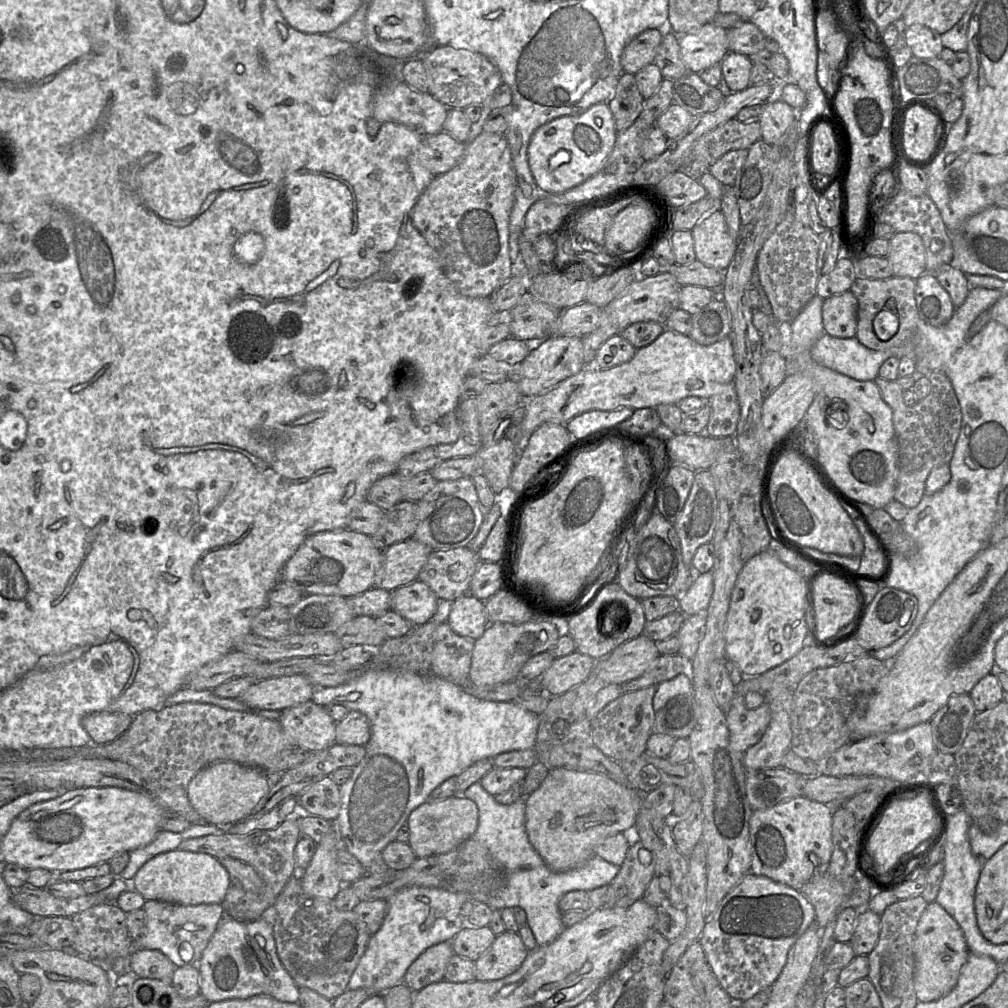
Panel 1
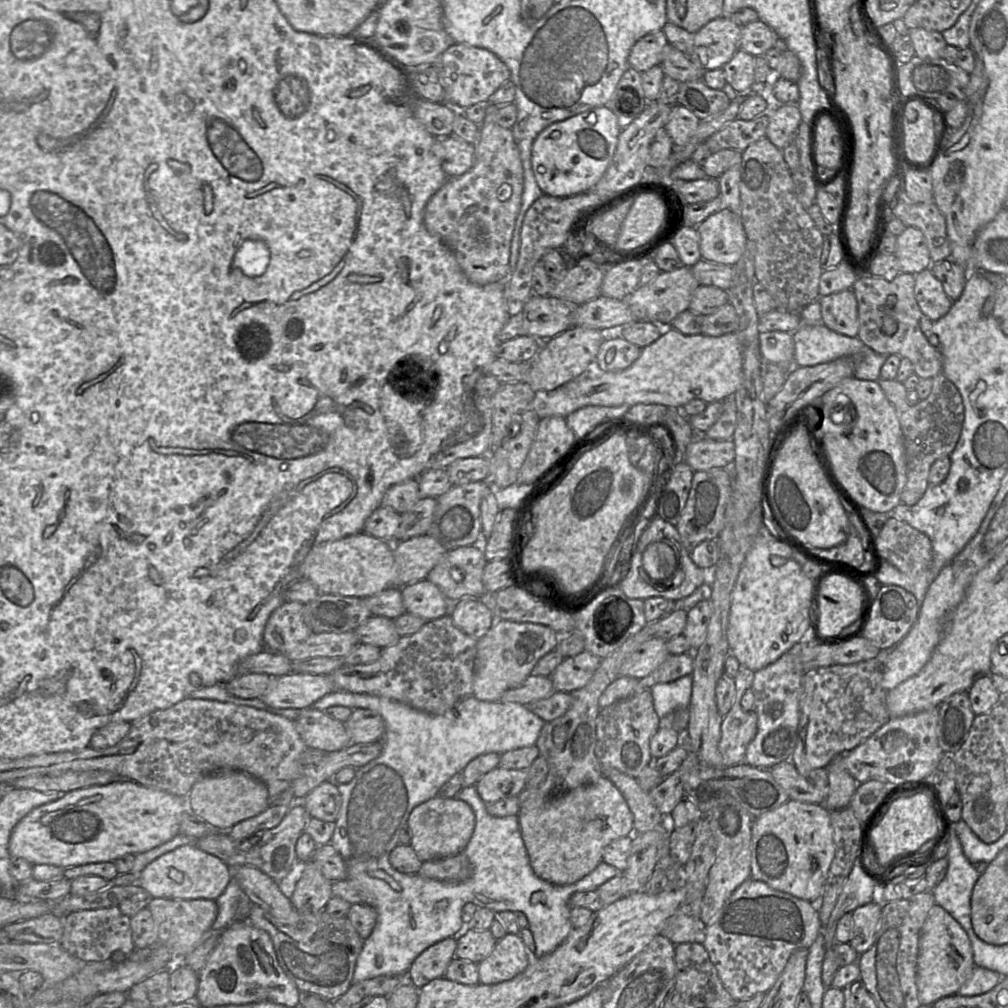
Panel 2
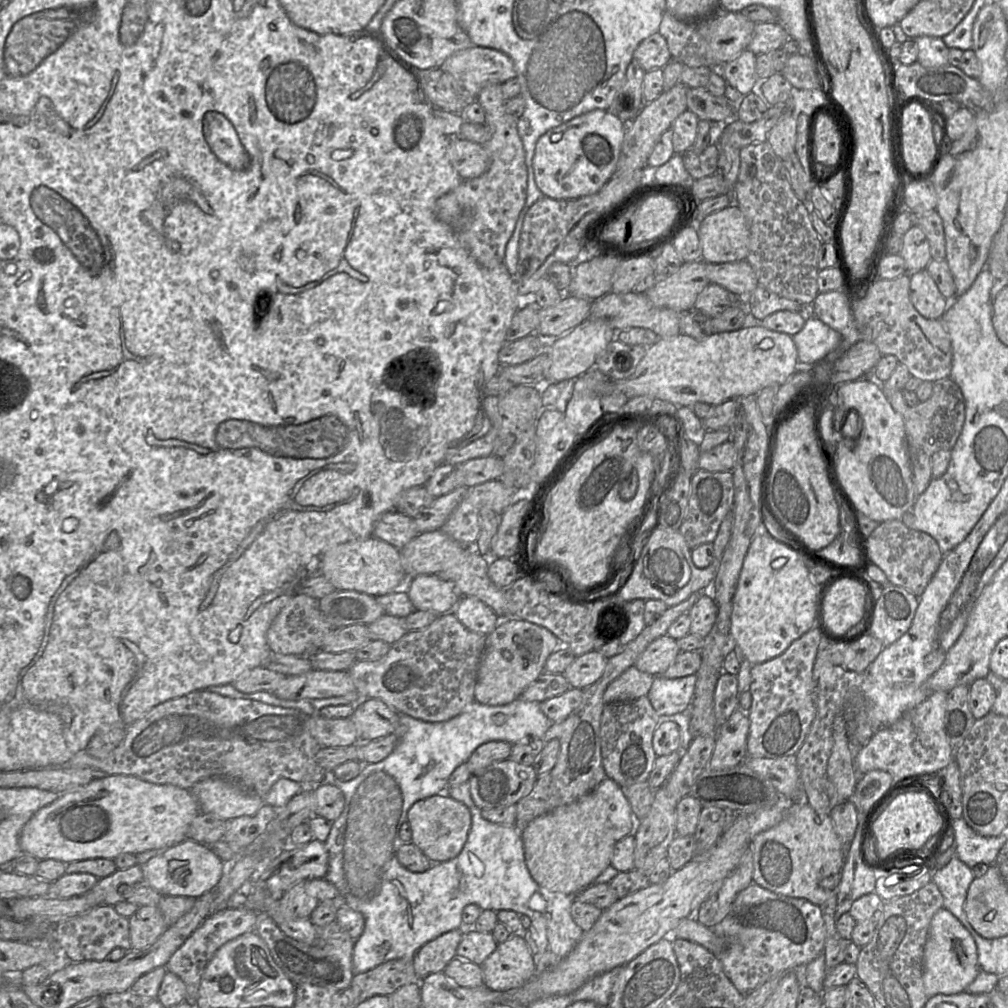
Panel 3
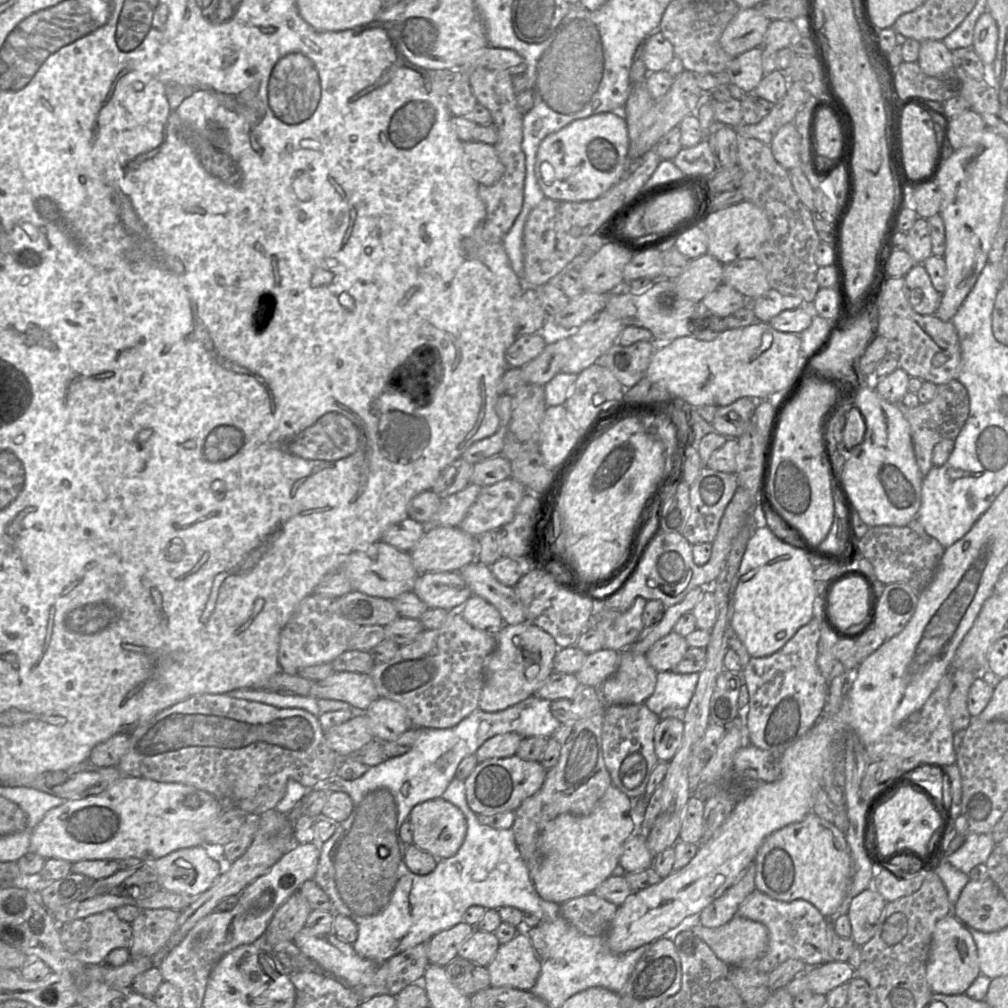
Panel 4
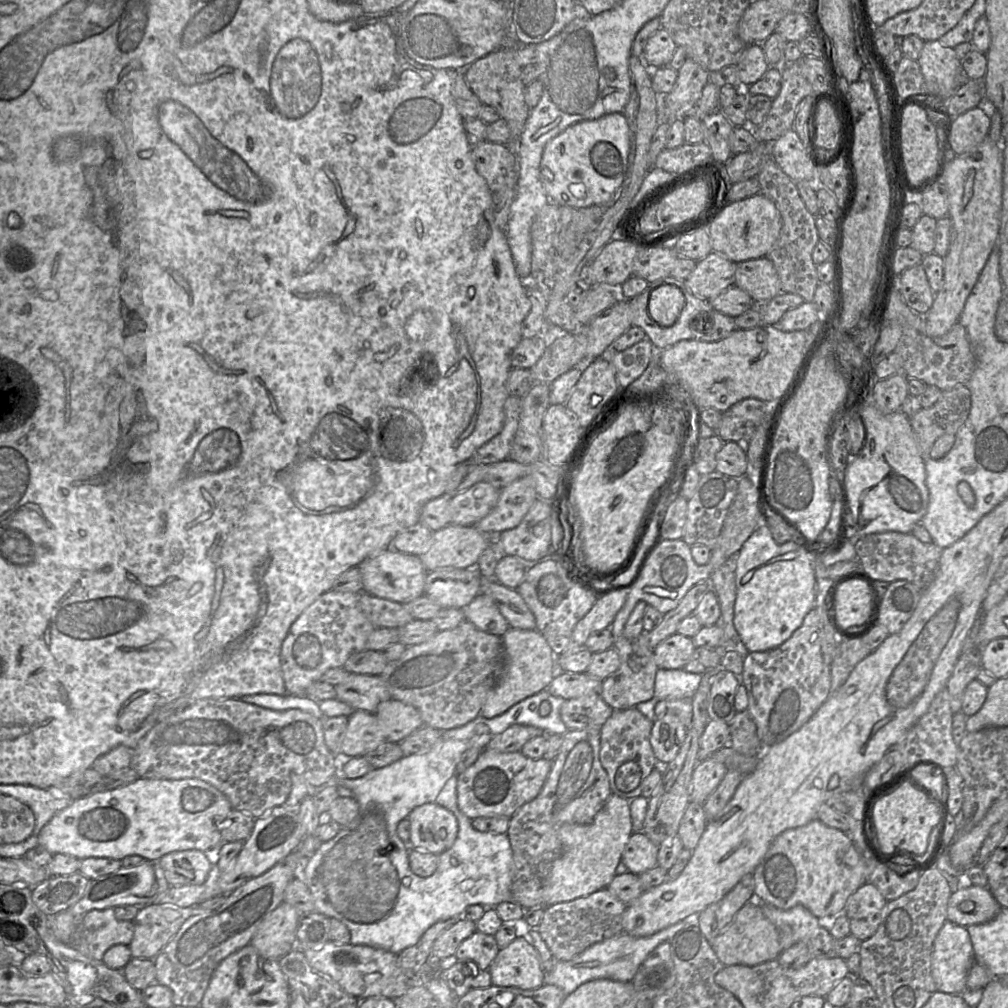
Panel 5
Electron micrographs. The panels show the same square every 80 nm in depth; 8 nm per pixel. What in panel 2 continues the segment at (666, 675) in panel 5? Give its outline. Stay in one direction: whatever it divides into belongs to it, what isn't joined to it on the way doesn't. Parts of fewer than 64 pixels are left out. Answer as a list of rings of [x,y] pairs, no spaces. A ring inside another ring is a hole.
[[[692,674],[675,681],[658,683],[650,688],[653,706],[659,716],[664,718],[676,709],[688,708],[692,695]]]

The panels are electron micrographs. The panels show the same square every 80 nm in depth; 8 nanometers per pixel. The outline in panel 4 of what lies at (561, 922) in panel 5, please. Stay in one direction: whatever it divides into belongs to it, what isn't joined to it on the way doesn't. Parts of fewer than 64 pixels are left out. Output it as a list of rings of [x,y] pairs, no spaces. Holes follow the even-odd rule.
[[[594,893],[560,904],[561,915],[587,936],[606,935],[617,909],[617,905]]]

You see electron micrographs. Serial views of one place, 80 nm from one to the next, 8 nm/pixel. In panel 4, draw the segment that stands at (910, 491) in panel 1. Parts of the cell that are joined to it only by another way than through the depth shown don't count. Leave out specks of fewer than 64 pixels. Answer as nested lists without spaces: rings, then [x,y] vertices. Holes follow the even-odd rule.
[[[957,380],[937,385],[934,398],[915,408],[906,407],[902,401],[895,404],[908,421],[911,430],[913,450],[918,468],[923,478],[933,467],[932,452],[934,446],[942,440],[955,440],[964,426],[969,414],[969,397],[965,387]]]

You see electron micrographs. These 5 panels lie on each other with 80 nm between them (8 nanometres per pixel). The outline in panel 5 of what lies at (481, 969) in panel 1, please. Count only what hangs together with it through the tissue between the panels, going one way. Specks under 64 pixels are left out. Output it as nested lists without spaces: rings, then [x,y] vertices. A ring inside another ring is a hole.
[[[522,931],[509,945],[499,949],[488,972],[492,984],[499,987],[532,990],[544,984],[545,971],[542,963]]]

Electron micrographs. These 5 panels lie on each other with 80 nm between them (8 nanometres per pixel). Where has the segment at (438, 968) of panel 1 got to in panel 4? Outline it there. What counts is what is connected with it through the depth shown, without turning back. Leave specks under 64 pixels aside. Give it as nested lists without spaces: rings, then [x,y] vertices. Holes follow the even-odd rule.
[[[460,922],[450,929],[443,930],[428,941],[427,958],[429,964],[442,967],[457,957],[462,943],[473,933],[474,926]]]

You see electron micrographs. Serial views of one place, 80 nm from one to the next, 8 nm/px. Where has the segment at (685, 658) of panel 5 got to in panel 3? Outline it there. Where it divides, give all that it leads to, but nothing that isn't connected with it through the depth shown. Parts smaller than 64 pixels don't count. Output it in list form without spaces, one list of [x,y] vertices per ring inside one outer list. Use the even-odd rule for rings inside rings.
[[[662,635],[647,646],[634,666],[642,672],[659,676],[669,668],[680,651],[675,639]]]

